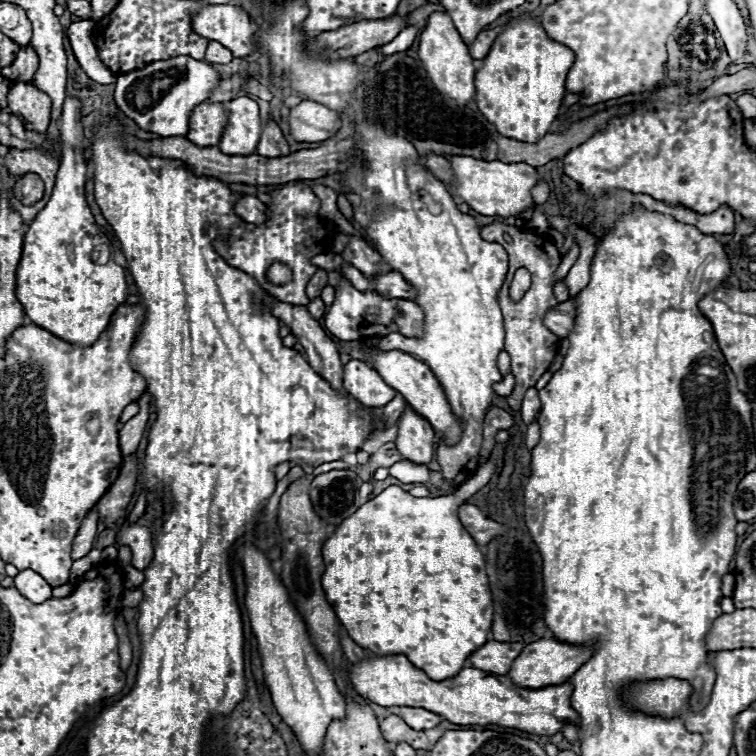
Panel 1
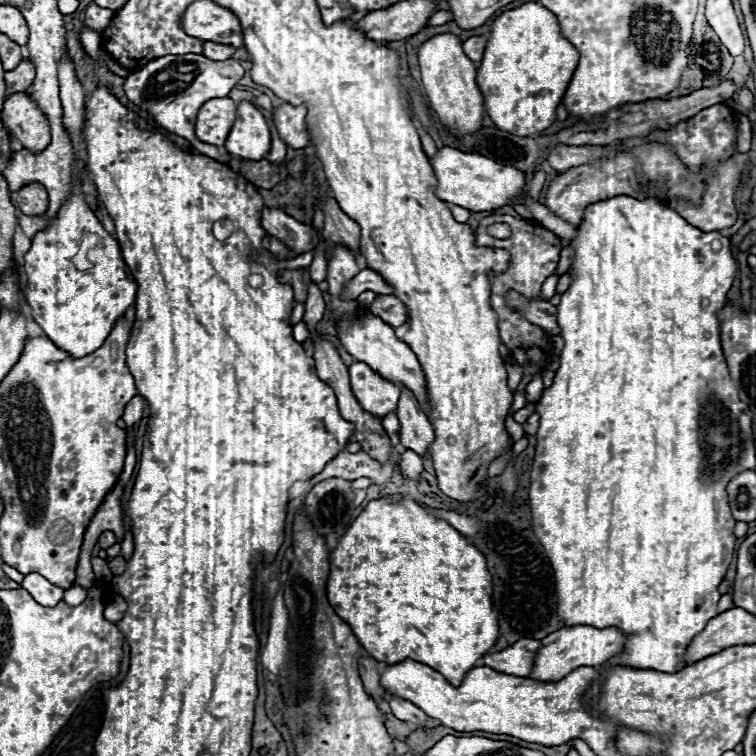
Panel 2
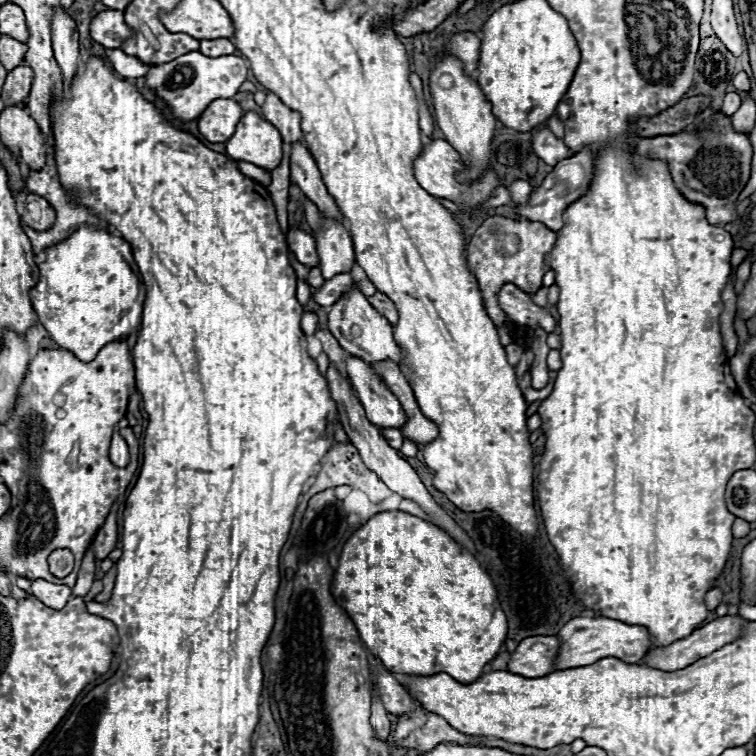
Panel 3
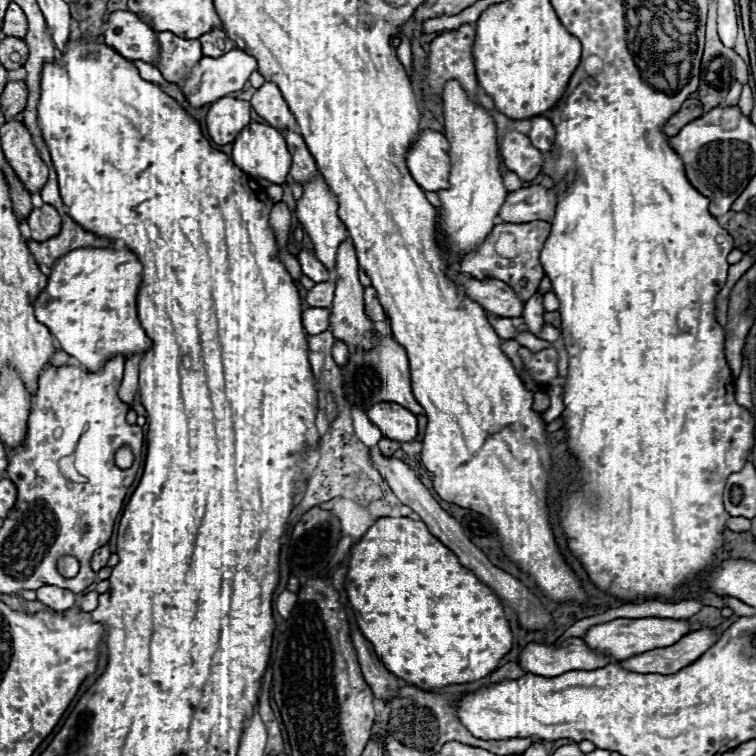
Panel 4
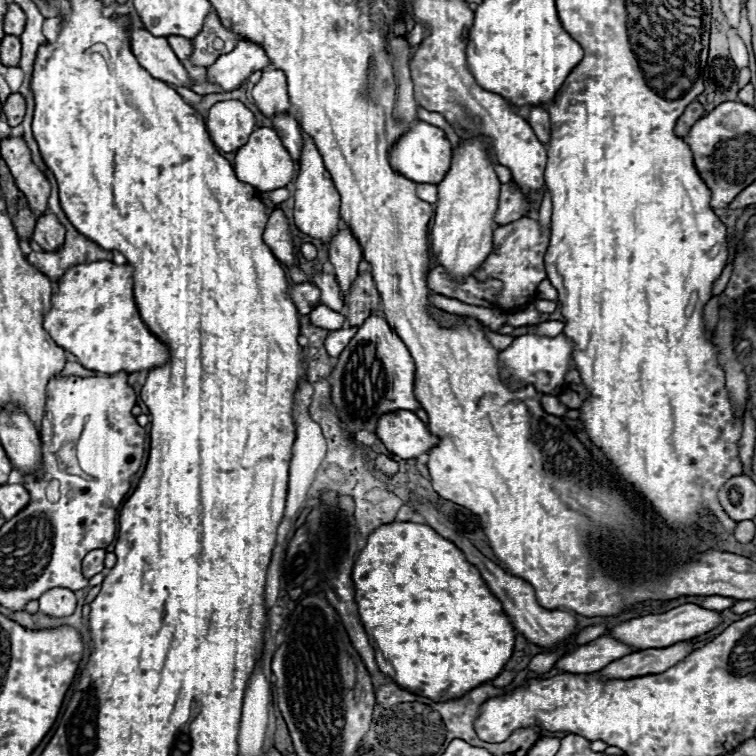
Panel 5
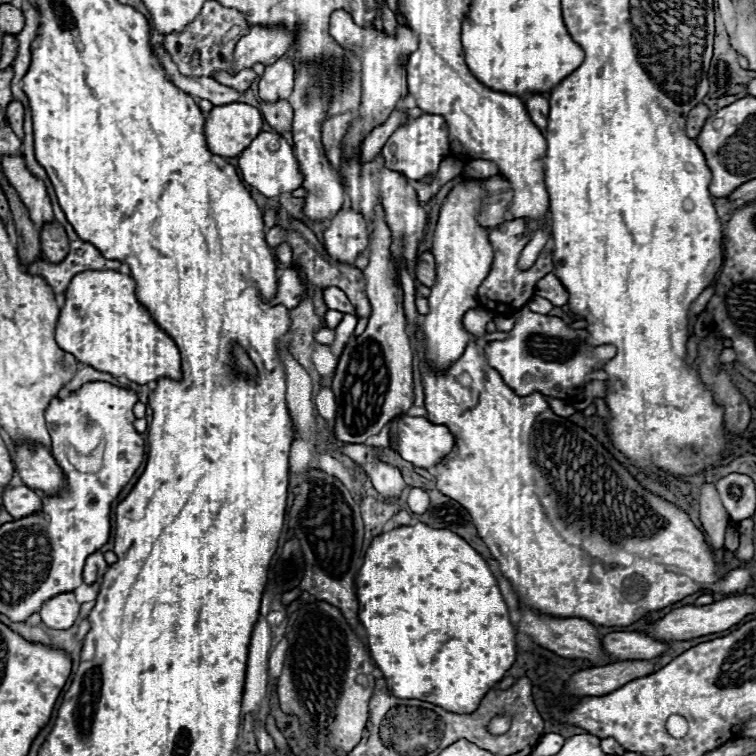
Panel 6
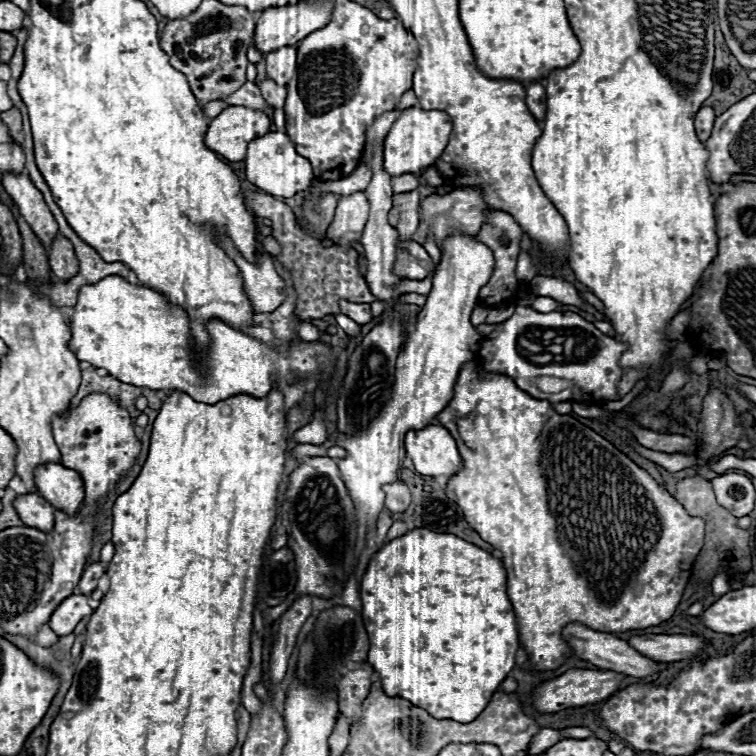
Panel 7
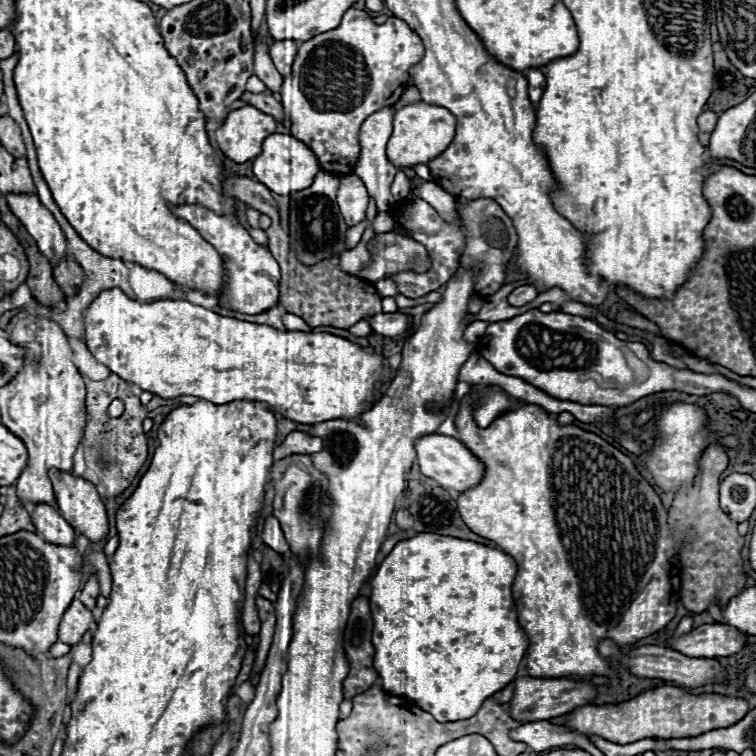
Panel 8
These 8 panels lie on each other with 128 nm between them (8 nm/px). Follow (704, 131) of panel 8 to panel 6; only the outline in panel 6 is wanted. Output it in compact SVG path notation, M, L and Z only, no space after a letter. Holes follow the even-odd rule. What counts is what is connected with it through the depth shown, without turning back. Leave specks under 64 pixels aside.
M698 104L690 114L688 114L688 122L686 122L686 134L690 138L698 138L704 122L708 120L710 116L710 110L704 106L704 104Z

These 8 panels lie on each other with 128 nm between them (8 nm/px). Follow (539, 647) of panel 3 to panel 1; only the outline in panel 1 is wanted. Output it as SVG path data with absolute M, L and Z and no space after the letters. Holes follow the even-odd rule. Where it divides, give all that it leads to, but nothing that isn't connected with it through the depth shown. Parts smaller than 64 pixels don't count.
M486 642L482 648L478 648L468 660L486 672L498 674L498 676L506 676L516 660L516 656L520 656L520 652L524 650L522 642Z

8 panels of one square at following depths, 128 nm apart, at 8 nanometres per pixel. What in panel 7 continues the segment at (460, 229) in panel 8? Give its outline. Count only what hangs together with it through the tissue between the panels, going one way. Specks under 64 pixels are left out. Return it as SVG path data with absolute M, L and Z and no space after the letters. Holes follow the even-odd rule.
M458 188L452 190L446 196L428 196L422 202L422 222L420 228L416 232L416 242L424 244L428 236L434 238L434 242L438 244L438 248L442 248L446 236L450 234L466 234L466 236L476 236L476 232L480 230L480 226L486 222L486 210L488 204L482 200L482 192L474 190L474 188Z

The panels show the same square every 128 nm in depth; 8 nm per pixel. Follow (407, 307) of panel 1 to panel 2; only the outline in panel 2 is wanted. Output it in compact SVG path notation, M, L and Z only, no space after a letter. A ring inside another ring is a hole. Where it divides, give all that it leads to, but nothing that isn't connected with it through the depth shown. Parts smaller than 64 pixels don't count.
M376 296L376 300L370 304L370 312L380 316L390 326L400 326L406 322L406 308L396 296Z

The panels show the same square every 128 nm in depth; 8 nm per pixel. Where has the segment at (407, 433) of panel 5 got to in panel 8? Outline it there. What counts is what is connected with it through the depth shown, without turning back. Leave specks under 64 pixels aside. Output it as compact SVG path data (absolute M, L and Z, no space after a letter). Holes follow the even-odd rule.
M430 434L424 436L416 442L416 452L418 452L418 464L424 476L436 480L444 490L456 490L456 492L466 492L474 486L478 486L484 478L486 466L482 460L478 460L460 440L452 436L442 436L442 434Z

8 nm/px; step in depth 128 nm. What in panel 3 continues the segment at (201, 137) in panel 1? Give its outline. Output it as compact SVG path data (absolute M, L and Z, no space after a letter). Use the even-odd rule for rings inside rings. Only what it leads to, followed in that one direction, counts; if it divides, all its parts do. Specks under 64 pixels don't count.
M232 98L214 100L200 116L198 128L208 142L226 142L240 118L244 116L242 106Z

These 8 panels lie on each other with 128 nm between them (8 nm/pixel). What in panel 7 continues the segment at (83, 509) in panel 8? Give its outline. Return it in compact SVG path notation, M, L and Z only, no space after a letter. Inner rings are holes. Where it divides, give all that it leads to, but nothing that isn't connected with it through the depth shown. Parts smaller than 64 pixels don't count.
M44 464L36 470L36 486L40 494L62 512L78 514L84 504L84 482L76 470L62 464Z

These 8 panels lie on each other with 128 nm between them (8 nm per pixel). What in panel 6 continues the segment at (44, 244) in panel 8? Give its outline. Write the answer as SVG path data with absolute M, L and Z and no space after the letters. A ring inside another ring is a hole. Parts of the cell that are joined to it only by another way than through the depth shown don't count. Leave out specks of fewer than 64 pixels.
M4 156L2 158L2 170L12 188L18 192L20 200L24 200L24 206L30 210L32 222L42 228L48 224L48 220L54 220L52 216L52 204L46 194L46 186L42 180L32 176L32 172L26 168L22 156Z

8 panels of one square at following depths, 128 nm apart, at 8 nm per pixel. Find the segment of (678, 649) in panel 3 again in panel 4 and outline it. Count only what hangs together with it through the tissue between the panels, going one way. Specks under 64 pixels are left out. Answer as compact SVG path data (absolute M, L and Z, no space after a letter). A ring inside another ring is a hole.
M702 628L686 634L668 648L656 648L622 660L620 666L624 670L640 674L674 674L680 668L692 664L696 658L700 658L716 640L718 634L714 628Z

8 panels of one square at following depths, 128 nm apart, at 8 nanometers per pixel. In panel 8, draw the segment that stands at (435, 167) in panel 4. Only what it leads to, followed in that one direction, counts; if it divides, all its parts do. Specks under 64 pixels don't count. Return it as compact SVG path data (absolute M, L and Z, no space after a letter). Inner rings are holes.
M412 102L396 110L394 114L394 132L388 140L388 158L396 166L414 166L414 164L426 164L428 160L436 158L448 144L454 140L456 132L456 120L454 116L442 108L442 106L432 106L426 102Z

